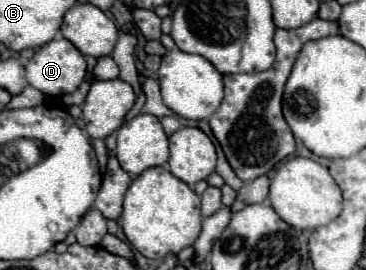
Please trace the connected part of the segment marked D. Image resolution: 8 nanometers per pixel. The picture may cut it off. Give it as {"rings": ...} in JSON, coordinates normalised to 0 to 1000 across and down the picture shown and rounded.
{"rings":[[[145,144],[117,167],[74,233],[74,307],[123,352],[199,344],[232,278],[221,189],[183,144]]]}

